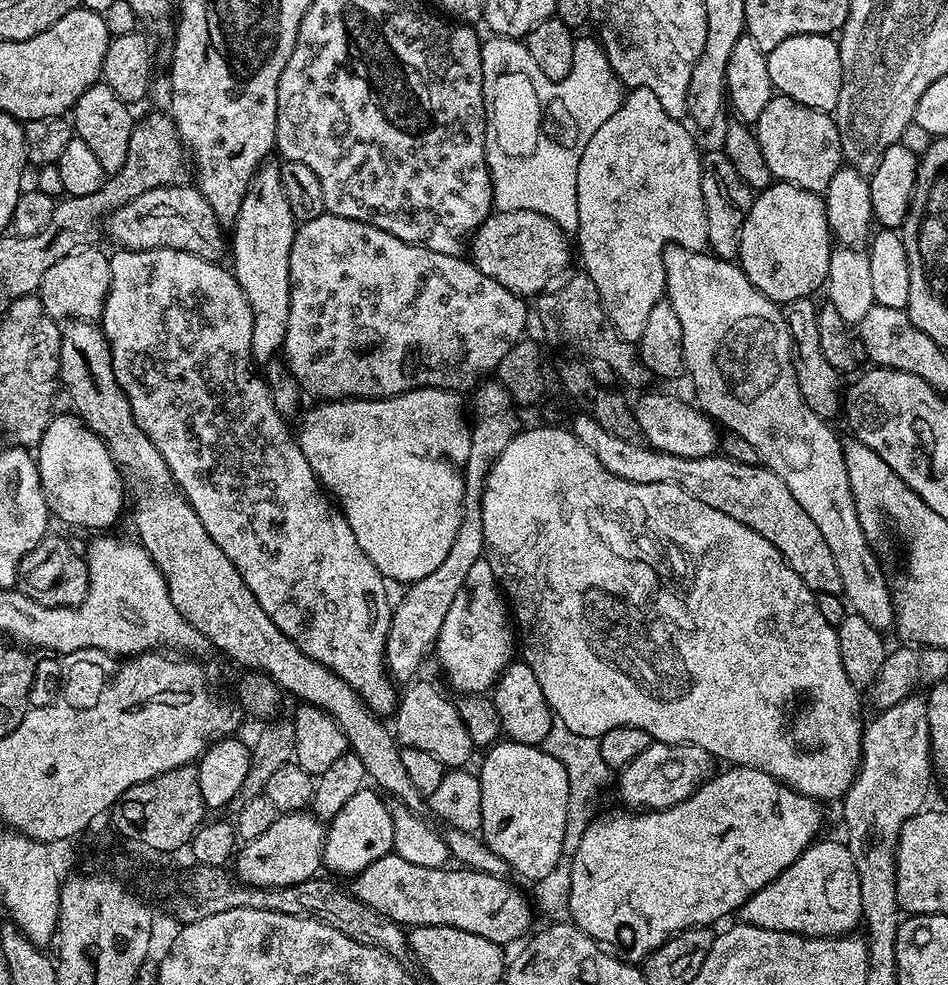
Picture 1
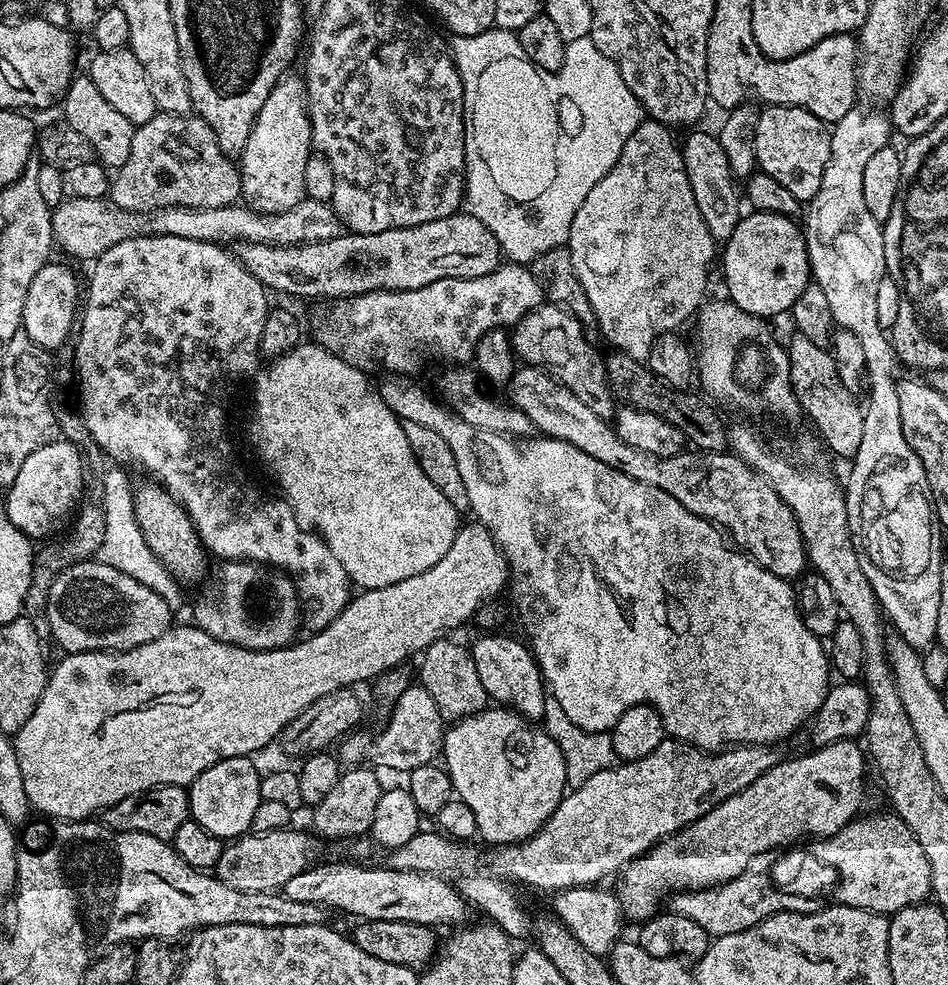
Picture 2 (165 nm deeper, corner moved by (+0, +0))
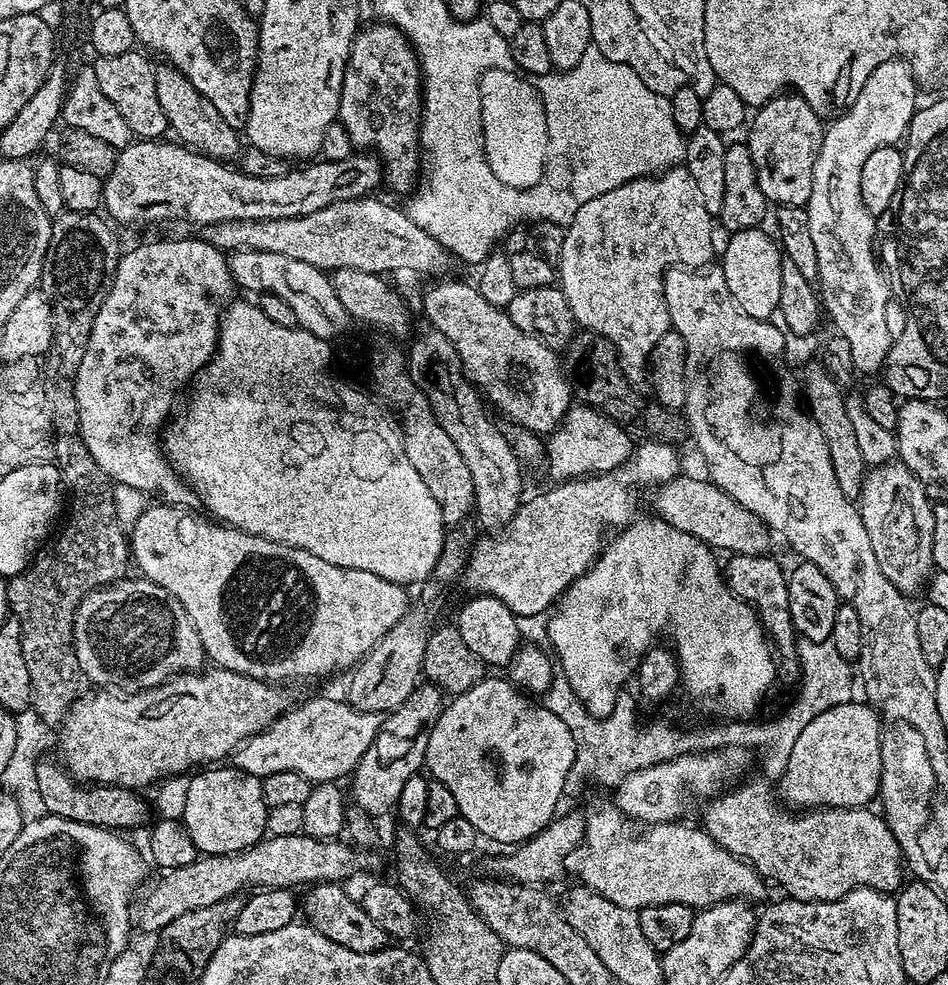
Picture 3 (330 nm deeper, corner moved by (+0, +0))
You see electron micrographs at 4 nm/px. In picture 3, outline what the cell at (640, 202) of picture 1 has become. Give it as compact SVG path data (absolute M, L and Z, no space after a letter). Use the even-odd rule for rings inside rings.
M675 166L667 168L657 175L642 176L628 181L624 185L618 186L617 189L610 190L609 193L598 195L598 198L590 198L590 202L586 202L586 206L582 206L582 210L578 210L578 214L574 214L572 221L566 225L558 261L560 279L558 287L564 292L566 302L570 302L570 310L574 314L577 325L581 329L605 336L615 346L616 354L620 358L620 369L623 370L629 384L640 386L643 380L645 383L648 356L654 350L654 346L658 346L658 338L662 338L662 334L666 334L672 328L668 307L664 301L665 272L677 266L689 270L700 270L713 263L712 224L714 224L714 217L706 210L706 206L702 206L702 202L698 198L698 186L694 186L694 178L690 178L687 168Z

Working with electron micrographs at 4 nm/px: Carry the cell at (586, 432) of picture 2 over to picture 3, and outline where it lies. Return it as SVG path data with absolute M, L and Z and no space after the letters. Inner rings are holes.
M444 280L425 290L424 312L432 323L429 325L450 338L450 346L458 350L464 371L482 393L483 399L489 405L492 403L502 415L508 416L504 418L537 434L551 434L564 421L564 415L570 407L570 385L558 363L557 353L544 345L537 336L518 330L518 326L510 322L505 309L490 306L490 302L482 298L479 287L472 285L471 288L460 280Z

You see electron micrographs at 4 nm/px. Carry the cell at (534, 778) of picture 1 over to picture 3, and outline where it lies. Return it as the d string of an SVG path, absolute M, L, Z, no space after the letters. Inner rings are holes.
M507 679L480 680L469 692L453 696L443 705L440 717L428 734L424 751L427 775L442 782L442 786L454 794L457 813L464 816L483 839L485 836L488 840L508 844L504 846L522 844L552 823L560 798L565 795L563 782L570 774L575 758L569 727L557 714L544 708L543 703L536 701L535 704L532 700L535 699L529 698Z

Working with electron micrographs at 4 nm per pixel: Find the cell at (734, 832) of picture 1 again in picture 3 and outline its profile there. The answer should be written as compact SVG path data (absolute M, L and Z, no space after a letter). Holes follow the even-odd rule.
M849 702L847 704L836 705L825 713L819 714L802 734L795 739L794 748L790 753L788 763L786 763L785 772L778 781L778 796L785 805L793 804L796 810L815 810L817 808L863 808L871 805L877 799L880 791L880 771L882 770L882 758L880 754L880 713L867 702Z

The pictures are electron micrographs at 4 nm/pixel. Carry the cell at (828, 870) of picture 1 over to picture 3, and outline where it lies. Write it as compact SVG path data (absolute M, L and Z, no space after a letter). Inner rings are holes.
M615 803L594 805L584 816L584 857L580 860L579 883L614 902L615 906L635 910L659 904L684 904L687 908L699 910L720 904L723 900L756 902L762 885L760 873L747 860L740 860L718 846L718 842L714 842L701 827L691 828L680 823L654 824L628 840L630 821L619 807Z

